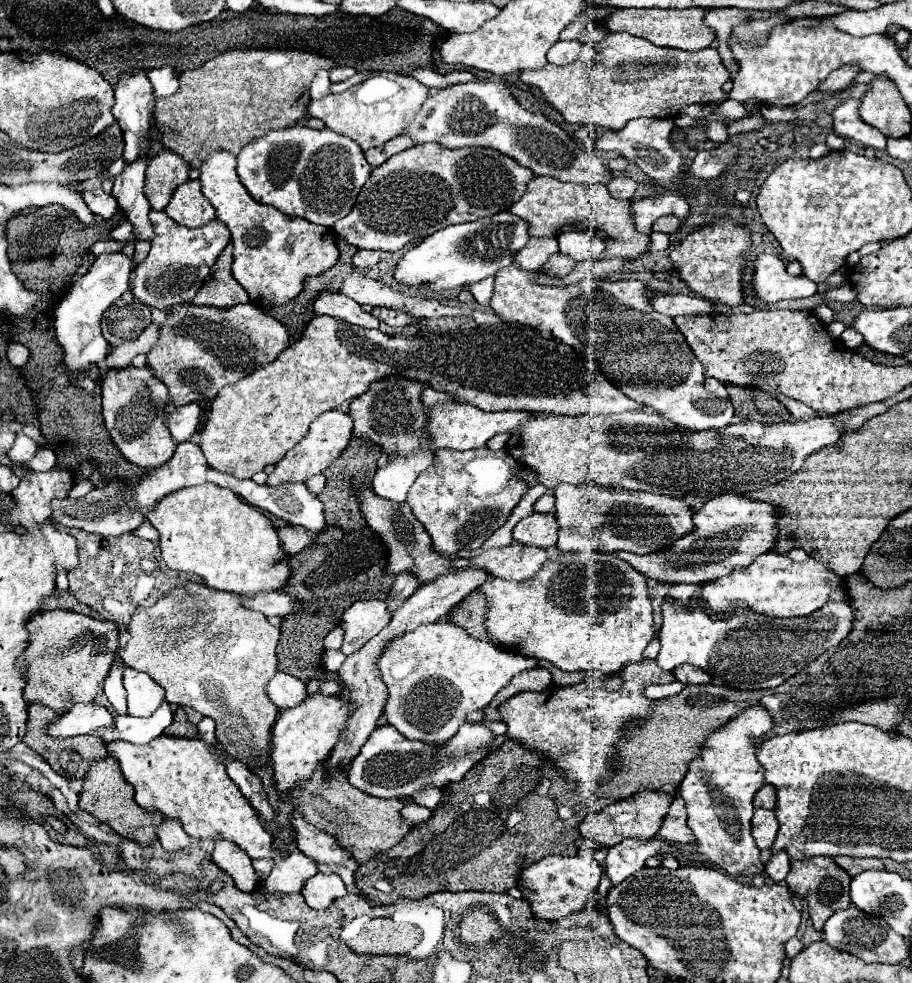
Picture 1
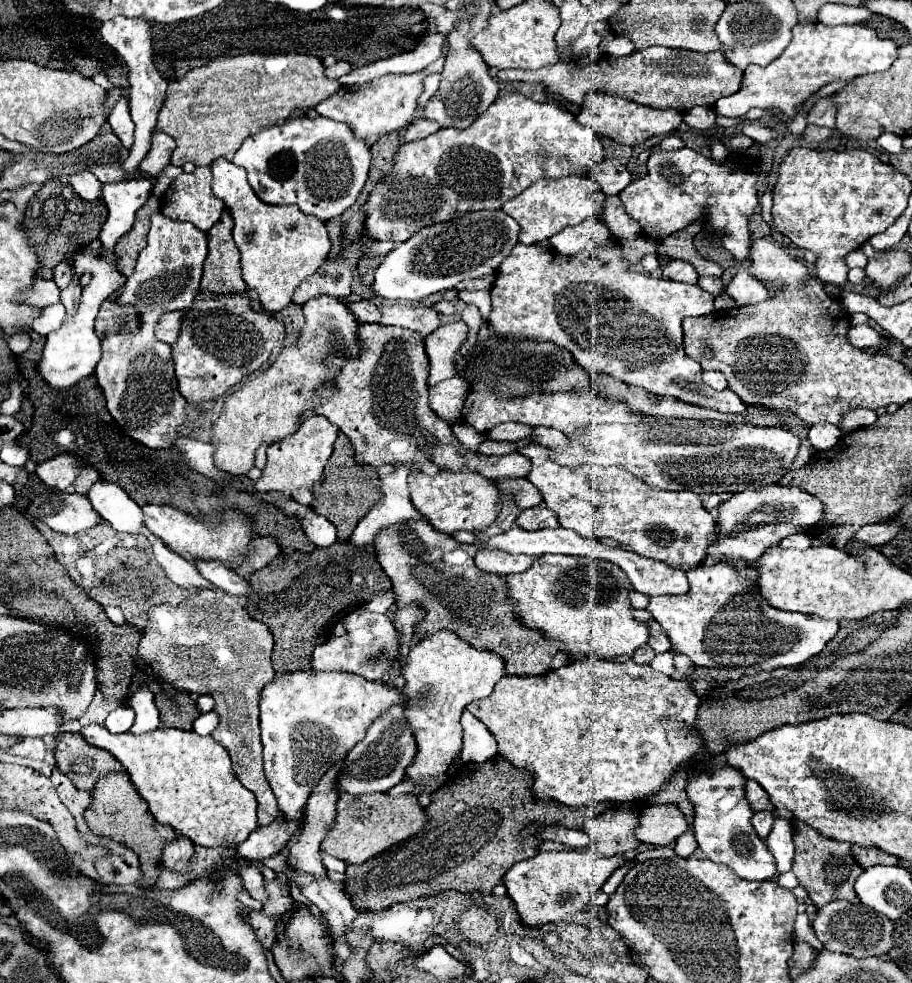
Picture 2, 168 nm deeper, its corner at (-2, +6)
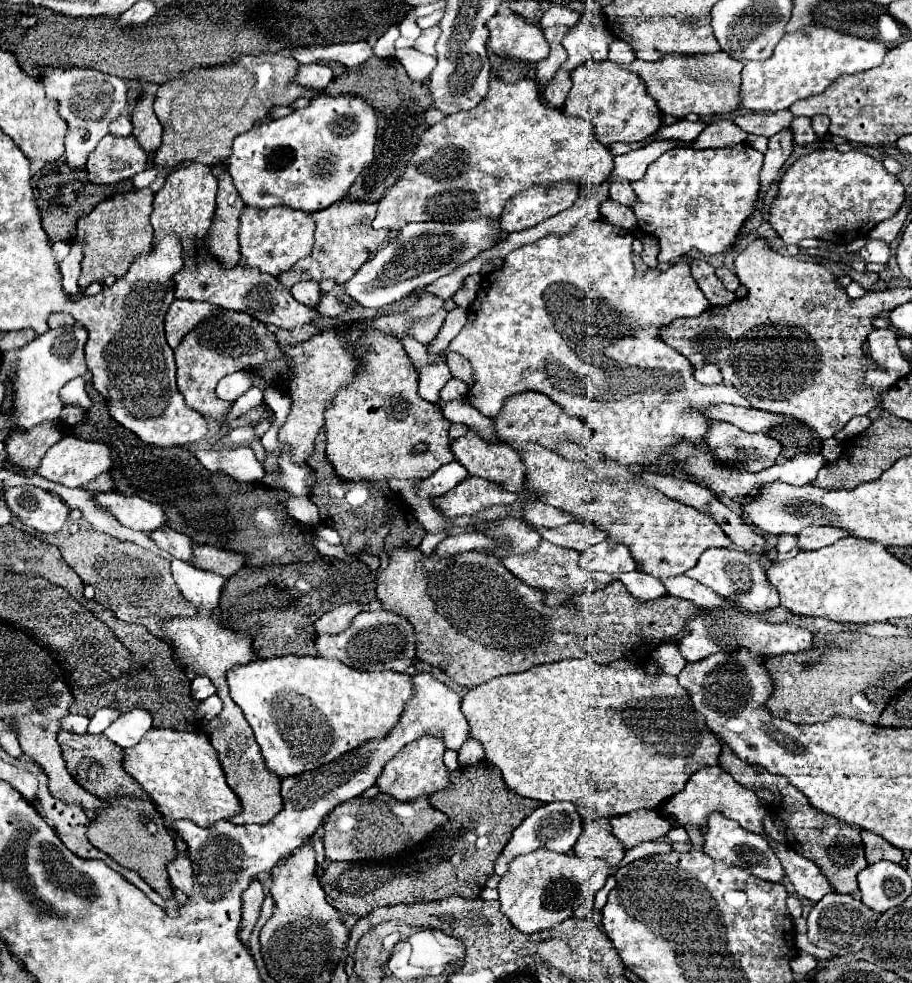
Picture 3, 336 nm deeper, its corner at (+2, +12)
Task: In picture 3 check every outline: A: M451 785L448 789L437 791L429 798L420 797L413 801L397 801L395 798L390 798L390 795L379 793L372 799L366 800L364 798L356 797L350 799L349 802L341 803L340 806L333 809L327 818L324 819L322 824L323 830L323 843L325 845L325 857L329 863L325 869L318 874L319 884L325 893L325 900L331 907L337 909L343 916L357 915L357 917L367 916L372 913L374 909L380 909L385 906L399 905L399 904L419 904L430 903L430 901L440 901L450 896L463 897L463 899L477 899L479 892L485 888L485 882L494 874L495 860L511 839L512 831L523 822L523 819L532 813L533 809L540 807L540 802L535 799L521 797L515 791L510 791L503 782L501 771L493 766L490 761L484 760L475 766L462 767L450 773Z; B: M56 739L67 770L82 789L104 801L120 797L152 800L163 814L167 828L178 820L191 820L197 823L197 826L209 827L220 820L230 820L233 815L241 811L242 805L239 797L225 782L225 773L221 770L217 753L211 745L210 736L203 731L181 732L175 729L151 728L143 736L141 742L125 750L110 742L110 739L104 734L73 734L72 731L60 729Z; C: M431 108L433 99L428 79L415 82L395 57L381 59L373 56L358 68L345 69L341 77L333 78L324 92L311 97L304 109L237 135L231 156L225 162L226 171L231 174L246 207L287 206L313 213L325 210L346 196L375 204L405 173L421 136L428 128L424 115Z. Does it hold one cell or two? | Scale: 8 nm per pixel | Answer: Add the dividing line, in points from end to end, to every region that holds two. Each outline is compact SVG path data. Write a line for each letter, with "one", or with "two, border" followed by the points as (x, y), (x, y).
A: two, border (428, 798), (446, 816), (447, 822), (417, 844), (386, 859), (331, 862)
B: two, border (124, 750), (122, 758), (123, 768), (139, 784), (150, 799)
C: two, border (323, 92), (360, 96), (372, 106), (377, 117), (373, 158), (354, 179), (348, 195)

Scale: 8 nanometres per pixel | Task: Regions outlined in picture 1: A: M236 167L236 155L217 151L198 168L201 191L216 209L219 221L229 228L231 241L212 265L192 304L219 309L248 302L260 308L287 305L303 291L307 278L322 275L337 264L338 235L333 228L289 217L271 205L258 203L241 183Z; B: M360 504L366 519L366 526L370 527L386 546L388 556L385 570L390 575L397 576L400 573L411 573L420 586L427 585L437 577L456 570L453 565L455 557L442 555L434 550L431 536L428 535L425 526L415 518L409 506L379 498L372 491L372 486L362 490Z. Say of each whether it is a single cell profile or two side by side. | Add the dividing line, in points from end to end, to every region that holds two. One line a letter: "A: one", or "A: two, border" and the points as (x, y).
A: two, border (231, 243), (233, 257), (231, 264), (232, 276), (246, 292), (250, 301)
B: one

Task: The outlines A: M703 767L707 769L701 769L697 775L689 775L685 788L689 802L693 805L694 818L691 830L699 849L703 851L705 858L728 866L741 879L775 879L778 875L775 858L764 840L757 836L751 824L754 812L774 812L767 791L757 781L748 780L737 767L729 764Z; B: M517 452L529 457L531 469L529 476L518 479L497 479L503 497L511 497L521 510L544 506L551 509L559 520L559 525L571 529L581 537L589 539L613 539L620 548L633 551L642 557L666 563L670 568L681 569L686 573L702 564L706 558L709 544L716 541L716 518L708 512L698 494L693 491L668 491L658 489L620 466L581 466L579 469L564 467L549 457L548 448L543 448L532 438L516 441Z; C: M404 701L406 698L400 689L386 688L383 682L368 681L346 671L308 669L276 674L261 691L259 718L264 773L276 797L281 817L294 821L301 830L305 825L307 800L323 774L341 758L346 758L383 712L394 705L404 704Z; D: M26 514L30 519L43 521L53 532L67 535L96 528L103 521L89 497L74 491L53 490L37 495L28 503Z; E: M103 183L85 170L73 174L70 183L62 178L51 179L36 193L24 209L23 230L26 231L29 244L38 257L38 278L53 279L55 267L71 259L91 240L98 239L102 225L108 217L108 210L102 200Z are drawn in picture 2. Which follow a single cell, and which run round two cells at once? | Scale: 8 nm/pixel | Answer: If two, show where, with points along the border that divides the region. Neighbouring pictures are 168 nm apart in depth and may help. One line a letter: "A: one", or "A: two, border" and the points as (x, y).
A: two, border (747, 779), (744, 785), (744, 796), (751, 805), (753, 812)
B: two, border (526, 477), (540, 493), (542, 505)
C: one
D: one
E: two, border (70, 183), (72, 188), (84, 200), (89, 202), (101, 200)

